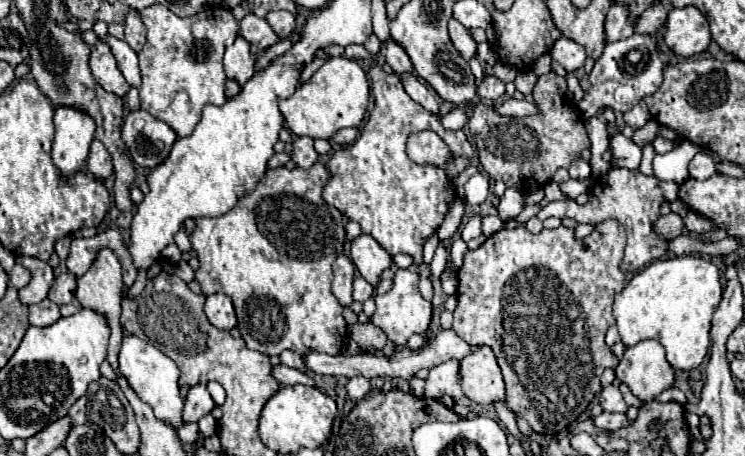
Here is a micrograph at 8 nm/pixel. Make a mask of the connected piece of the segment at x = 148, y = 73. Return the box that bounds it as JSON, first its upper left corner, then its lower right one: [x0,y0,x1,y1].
[140,5,239,137]

